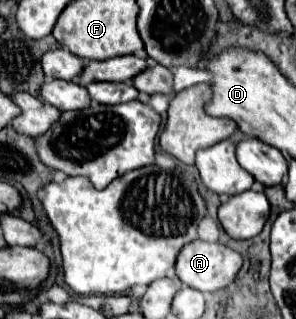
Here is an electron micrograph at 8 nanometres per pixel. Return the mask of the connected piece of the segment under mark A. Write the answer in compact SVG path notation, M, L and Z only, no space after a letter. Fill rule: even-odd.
M200 239L184 245L178 253L178 259L176 259L176 275L180 277L180 281L192 289L202 291L202 293L212 293L212 291L228 287L234 281L240 267L242 267L240 253L236 253L234 249L228 249L226 245L206 243Z

